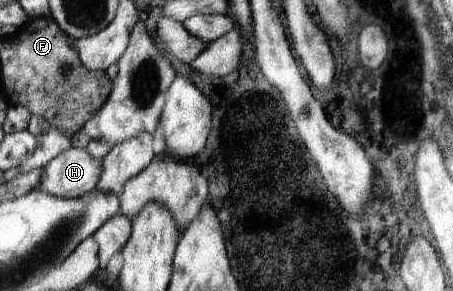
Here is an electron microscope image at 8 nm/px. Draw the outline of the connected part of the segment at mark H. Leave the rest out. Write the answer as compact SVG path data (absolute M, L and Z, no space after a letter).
M72 146L43 168L42 184L38 190L52 196L85 199L97 188L102 169L101 160L88 154L85 148Z

